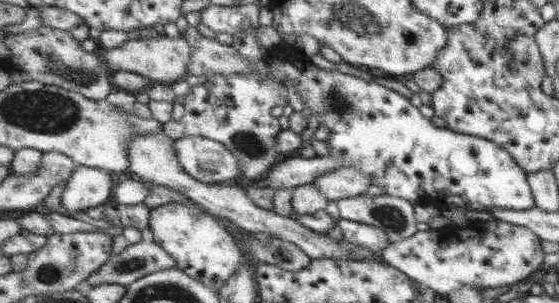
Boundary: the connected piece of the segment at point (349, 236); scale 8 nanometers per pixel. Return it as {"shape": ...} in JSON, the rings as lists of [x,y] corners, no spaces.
{"shape":[[[342,218],[337,221],[343,228],[344,239],[355,245],[365,246],[371,251],[382,252],[391,242],[391,238],[384,229]]]}

